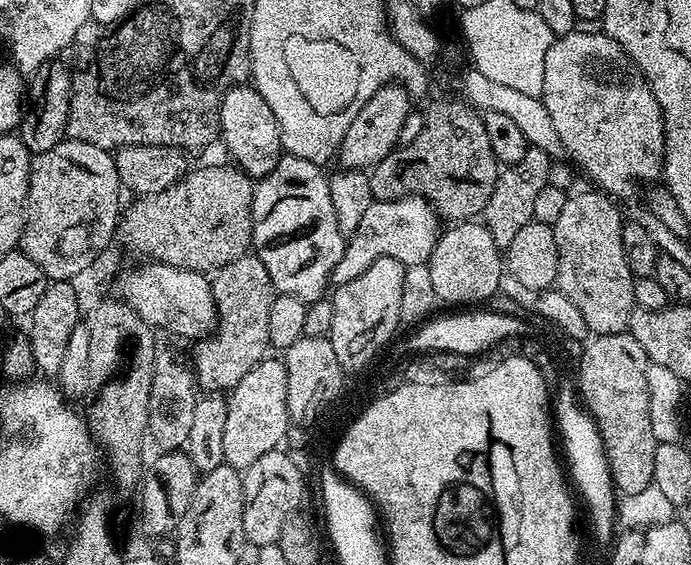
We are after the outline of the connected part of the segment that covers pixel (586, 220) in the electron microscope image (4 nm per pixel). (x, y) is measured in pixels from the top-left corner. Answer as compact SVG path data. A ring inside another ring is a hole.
M600 190L592 191L594 192L580 192L577 196L569 195L566 206L562 209L562 215L559 216L558 222L552 225L554 242L558 246L558 274L555 287L562 294L566 294L566 298L570 298L574 306L578 306L582 318L586 318L589 333L609 336L629 331L628 323L636 308L634 298L636 280L626 262L626 250L622 246L625 217L620 217L620 212L616 209L617 201L611 195Z

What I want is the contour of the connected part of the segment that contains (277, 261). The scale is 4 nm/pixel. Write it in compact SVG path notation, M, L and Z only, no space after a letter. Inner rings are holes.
M284 154L270 174L259 177L252 193L254 255L266 266L266 274L270 274L273 289L279 295L298 298L307 305L325 299L332 271L346 243L346 237L338 230L338 218L334 218L324 171L306 158Z

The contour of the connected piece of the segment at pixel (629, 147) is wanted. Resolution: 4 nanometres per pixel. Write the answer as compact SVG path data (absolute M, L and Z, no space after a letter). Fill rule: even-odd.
M577 30L555 37L546 54L542 99L561 138L563 151L583 175L585 172L596 183L593 185L621 198L630 195L636 184L643 180L656 182L661 179L664 170L664 115L644 75L614 38L600 30Z

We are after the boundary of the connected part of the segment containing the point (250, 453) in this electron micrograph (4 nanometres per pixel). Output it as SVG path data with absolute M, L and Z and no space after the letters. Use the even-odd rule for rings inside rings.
M265 358L258 362L238 382L236 388L227 393L226 434L222 434L224 463L241 470L249 468L262 454L275 452L281 447L280 439L290 429L286 406L286 370L279 359Z

